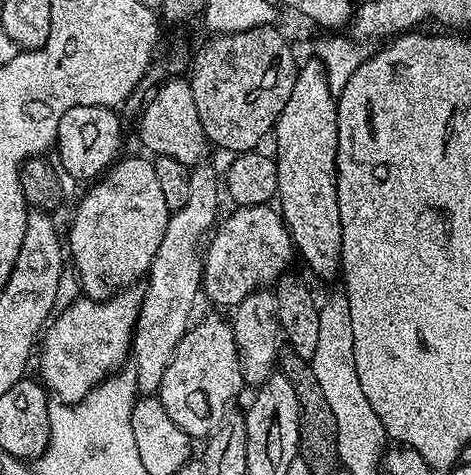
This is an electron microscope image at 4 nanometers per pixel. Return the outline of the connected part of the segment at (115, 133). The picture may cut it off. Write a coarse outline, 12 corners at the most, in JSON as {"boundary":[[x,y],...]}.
{"boundary":[[105,105],[61,115],[53,149],[68,178],[90,182],[120,156]]}

